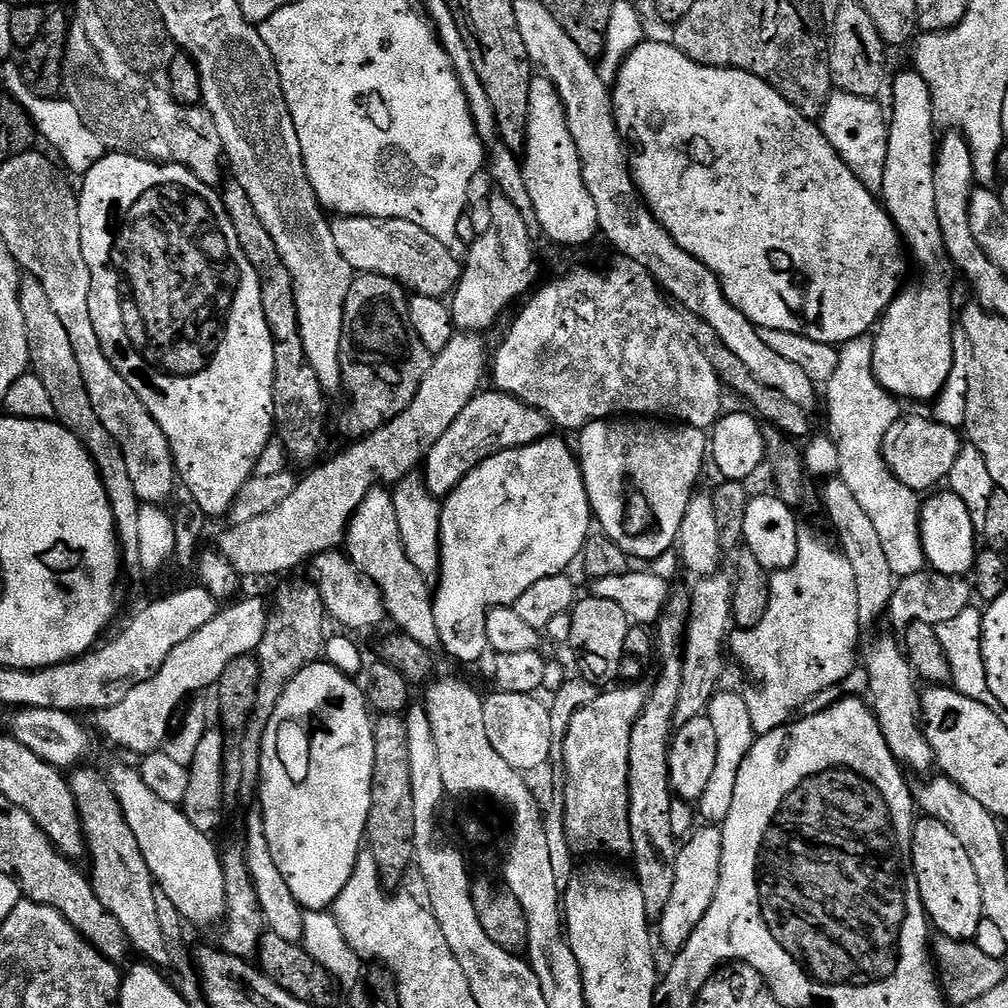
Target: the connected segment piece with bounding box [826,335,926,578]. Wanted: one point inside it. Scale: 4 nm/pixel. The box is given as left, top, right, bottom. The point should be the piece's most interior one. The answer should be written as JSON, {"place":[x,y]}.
{"place":[860,410]}

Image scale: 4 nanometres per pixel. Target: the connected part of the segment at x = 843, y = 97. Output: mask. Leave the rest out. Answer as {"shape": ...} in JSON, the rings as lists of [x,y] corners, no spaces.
{"shape":[[[833,91],[824,104],[824,113],[818,117],[820,129],[826,134],[830,146],[850,166],[854,178],[873,194],[882,190],[882,178],[886,178],[886,150],[888,149],[889,117],[880,109],[879,99],[858,94]]]}

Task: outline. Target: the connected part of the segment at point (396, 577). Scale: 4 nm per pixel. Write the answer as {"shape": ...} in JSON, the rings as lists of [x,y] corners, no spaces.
{"shape":[[[387,487],[373,488],[370,494],[366,494],[362,506],[358,506],[358,510],[352,515],[346,533],[346,555],[352,565],[380,589],[384,611],[396,623],[395,627],[399,631],[429,650],[441,643],[440,627],[438,622],[434,622],[433,589],[406,554],[406,546],[398,530],[398,514],[392,501],[392,492]]]}

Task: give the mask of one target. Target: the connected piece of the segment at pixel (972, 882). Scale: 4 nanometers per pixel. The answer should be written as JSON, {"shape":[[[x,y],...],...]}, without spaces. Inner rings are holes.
{"shape":[[[920,818],[913,823],[912,869],[931,927],[942,936],[975,941],[979,923],[984,919],[982,889],[978,887],[974,862],[970,862],[966,846],[958,842],[950,826],[931,818]]]}

